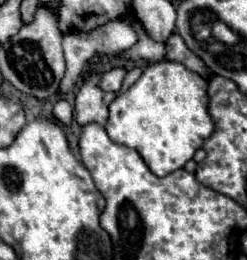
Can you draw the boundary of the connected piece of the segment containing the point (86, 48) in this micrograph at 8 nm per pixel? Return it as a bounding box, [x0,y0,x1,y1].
[60,16,138,92]

